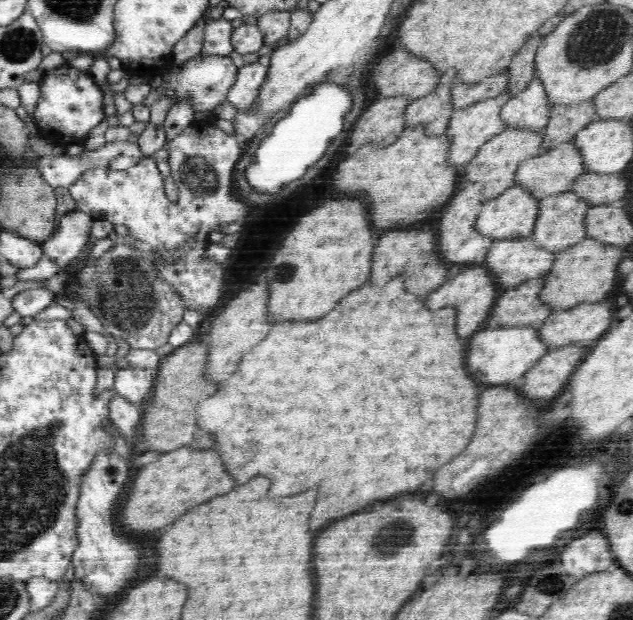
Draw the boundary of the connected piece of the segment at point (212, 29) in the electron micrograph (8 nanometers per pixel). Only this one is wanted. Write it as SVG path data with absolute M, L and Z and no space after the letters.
M224 17L215 20L208 19L202 28L204 30L202 54L224 57L230 56L235 51L230 40L234 29L231 21Z

